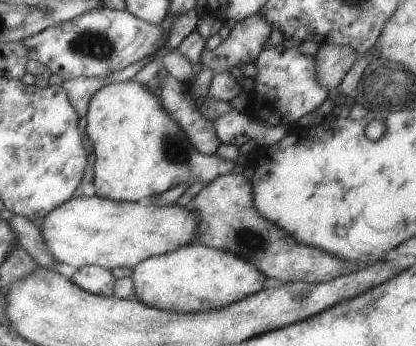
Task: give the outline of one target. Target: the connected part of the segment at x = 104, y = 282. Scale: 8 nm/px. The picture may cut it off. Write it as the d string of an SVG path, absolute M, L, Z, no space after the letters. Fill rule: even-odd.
M88 265L80 267L70 280L81 289L89 293L113 297L113 287L115 287L116 277L112 270L105 269L98 265Z

